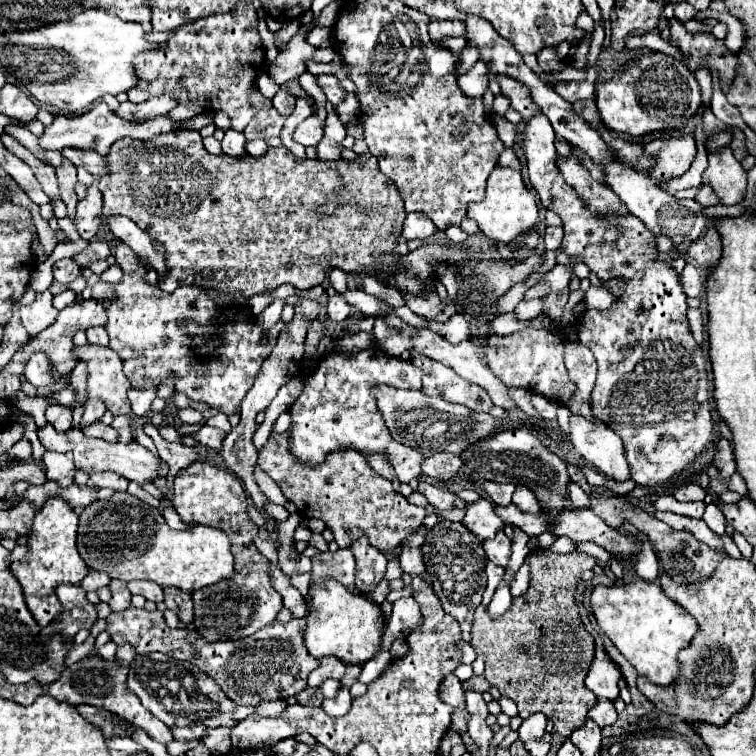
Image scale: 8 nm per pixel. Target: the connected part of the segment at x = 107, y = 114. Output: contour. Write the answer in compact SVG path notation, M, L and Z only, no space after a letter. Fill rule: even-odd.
M96 102L86 114L80 116L56 116L52 126L44 130L44 134L40 136L40 146L46 150L62 150L62 148L76 148L76 150L94 150L102 156L106 156L110 152L110 146L120 140L120 138L138 138L138 140L150 140L156 138L164 132L170 132L172 128L176 128L180 122L170 120L168 116L160 116L148 122L124 122L122 118L116 118L116 114L104 104L104 102Z

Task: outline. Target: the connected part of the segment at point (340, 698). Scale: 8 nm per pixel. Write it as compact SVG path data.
M340 688L340 692L334 698L324 699L322 708L330 716L344 716L350 710L350 704L352 704L352 698L350 698L348 688Z

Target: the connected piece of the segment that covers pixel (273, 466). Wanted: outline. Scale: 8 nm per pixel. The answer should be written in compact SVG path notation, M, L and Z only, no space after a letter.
M288 432L272 434L260 450L258 466L282 488L284 496L296 504L302 518L324 520L340 548L348 548L356 538L368 536L378 550L394 550L406 536L422 526L426 516L424 508L408 504L402 494L396 496L392 484L368 466L364 454L352 448L340 450L340 454L330 454L324 466L308 470L308 466L300 466L290 458Z

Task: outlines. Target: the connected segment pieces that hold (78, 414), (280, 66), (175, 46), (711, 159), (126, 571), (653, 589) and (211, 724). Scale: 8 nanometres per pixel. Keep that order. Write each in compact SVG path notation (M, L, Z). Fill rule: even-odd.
M86 344L86 346L76 346L72 350L74 358L84 362L86 368L88 368L88 388L86 388L86 396L80 400L78 406L74 406L74 426L80 424L80 418L82 418L82 412L84 412L84 404L86 400L90 398L98 398L106 404L106 408L118 416L118 414L130 414L131 406L127 397L127 392L131 388L131 383L124 376L122 372L122 362L118 358L118 354L106 346L94 346L94 344Z
M302 24L302 28L298 30L298 34L290 40L290 46L278 54L278 58L274 62L270 62L270 76L276 84L286 84L288 80L298 78L300 74L308 72L306 68L306 60L312 58L312 54L316 52L314 46L304 44L305 33L307 27Z
M240 2L228 14L216 14L184 24L174 30L166 42L168 50L142 54L140 62L136 62L140 82L128 90L130 102L140 104L152 96L170 96L184 106L198 106L210 114L228 114L232 130L238 132L246 128L256 112L272 108L272 100L264 98L256 86L266 58L258 34L256 10L250 2Z
M728 146L720 150L720 154L708 154L708 168L702 180L714 186L722 204L740 204L744 200L746 170Z
M116 492L110 500L96 500L82 510L78 552L88 568L104 570L110 578L124 582L150 580L184 592L212 586L236 574L234 556L224 530L202 524L188 530L172 530L158 508L148 506L126 492Z
M636 580L630 584L594 586L590 604L598 626L606 632L622 656L638 670L638 674L658 686L670 686L678 680L678 652L692 642L698 622L684 612L682 606L676 606L676 602L664 594L660 584Z
M160 652L136 656L130 666L126 686L140 698L146 710L150 710L168 726L194 726L202 722L208 728L234 728L238 724L232 718L238 704L230 700L222 688L208 674L200 672L192 662L182 662Z

